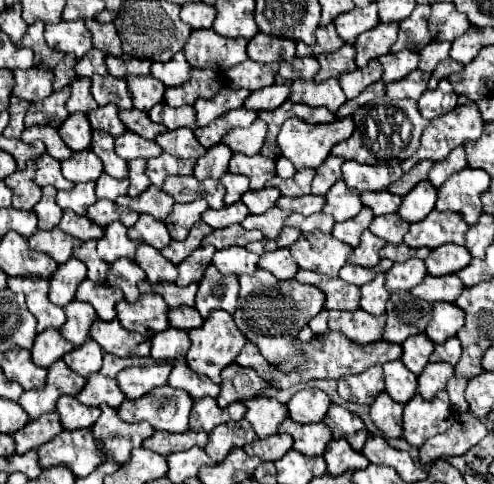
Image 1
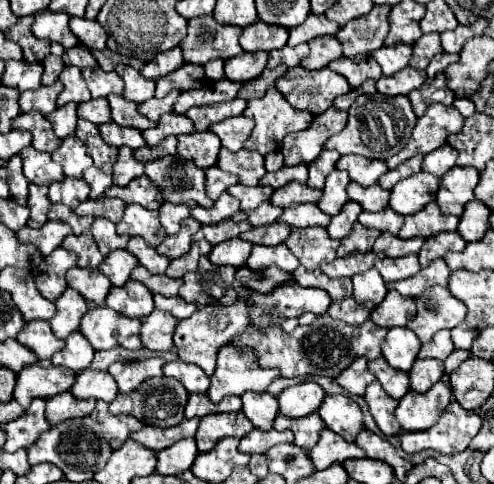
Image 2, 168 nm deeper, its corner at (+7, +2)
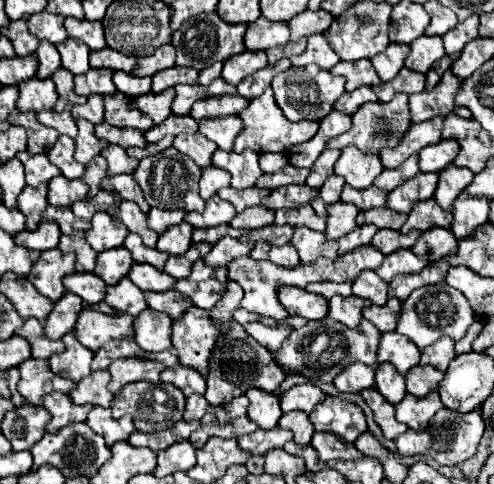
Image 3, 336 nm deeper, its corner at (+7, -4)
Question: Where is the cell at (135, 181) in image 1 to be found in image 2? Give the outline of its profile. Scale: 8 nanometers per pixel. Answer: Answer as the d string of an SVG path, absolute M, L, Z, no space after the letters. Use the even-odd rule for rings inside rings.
M128 146L120 148L118 162L114 166L114 184L126 186L132 178L138 178L144 174L144 164L134 160L134 152Z

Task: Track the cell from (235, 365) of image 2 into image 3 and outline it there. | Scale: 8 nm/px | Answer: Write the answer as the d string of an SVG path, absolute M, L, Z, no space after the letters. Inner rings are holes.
M232 322L230 330L224 332L216 340L216 346L212 350L208 378L206 378L208 388L206 388L204 398L212 406L220 406L220 404L226 404L232 398L244 394L248 388L260 388L266 392L274 392L282 384L282 380L284 380L284 372L276 364L272 354L262 344L258 344L254 338L250 338L238 322Z

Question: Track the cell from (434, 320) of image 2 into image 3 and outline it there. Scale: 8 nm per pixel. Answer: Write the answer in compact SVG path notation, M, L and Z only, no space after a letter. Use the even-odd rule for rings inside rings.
M440 282L440 284L432 284L432 286L424 286L424 288L414 290L412 296L402 302L402 312L400 312L396 332L404 334L420 350L424 350L426 346L430 346L432 342L436 342L442 336L450 336L452 340L460 340L466 334L468 326L474 322L474 318L476 318L476 314L472 312L472 306L464 298L464 294L456 292L456 288ZM436 302L442 310L434 310Z

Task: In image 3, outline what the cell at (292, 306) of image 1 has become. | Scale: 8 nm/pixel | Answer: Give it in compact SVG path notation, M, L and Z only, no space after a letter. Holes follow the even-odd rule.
M280 286L278 296L290 316L302 316L306 320L322 320L328 314L328 300L318 294L310 294L302 288Z

